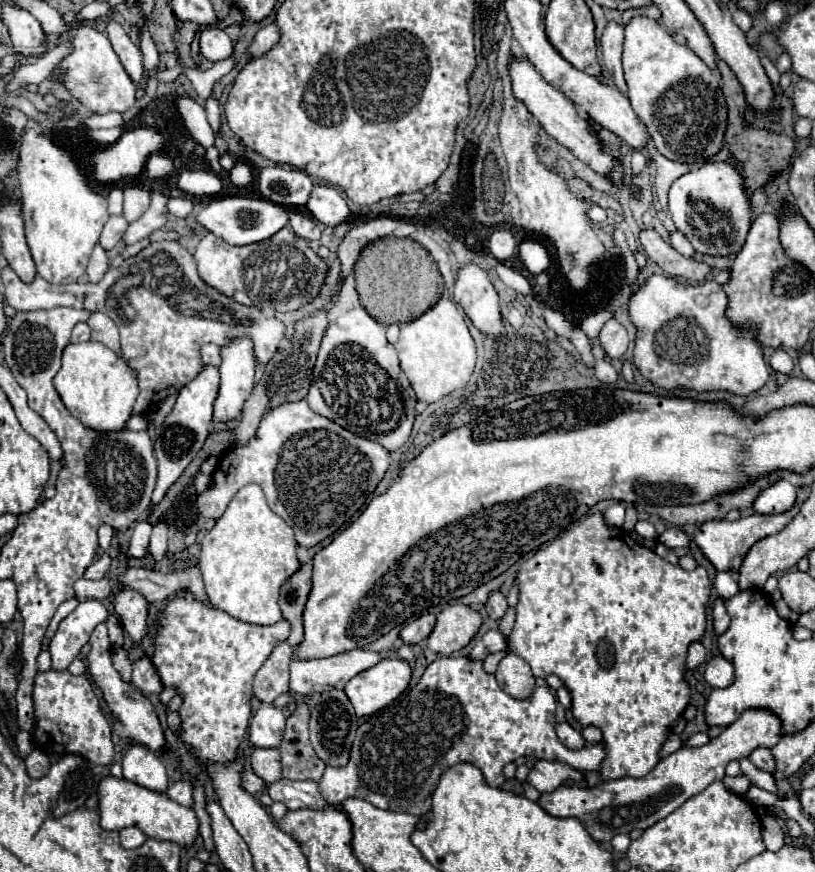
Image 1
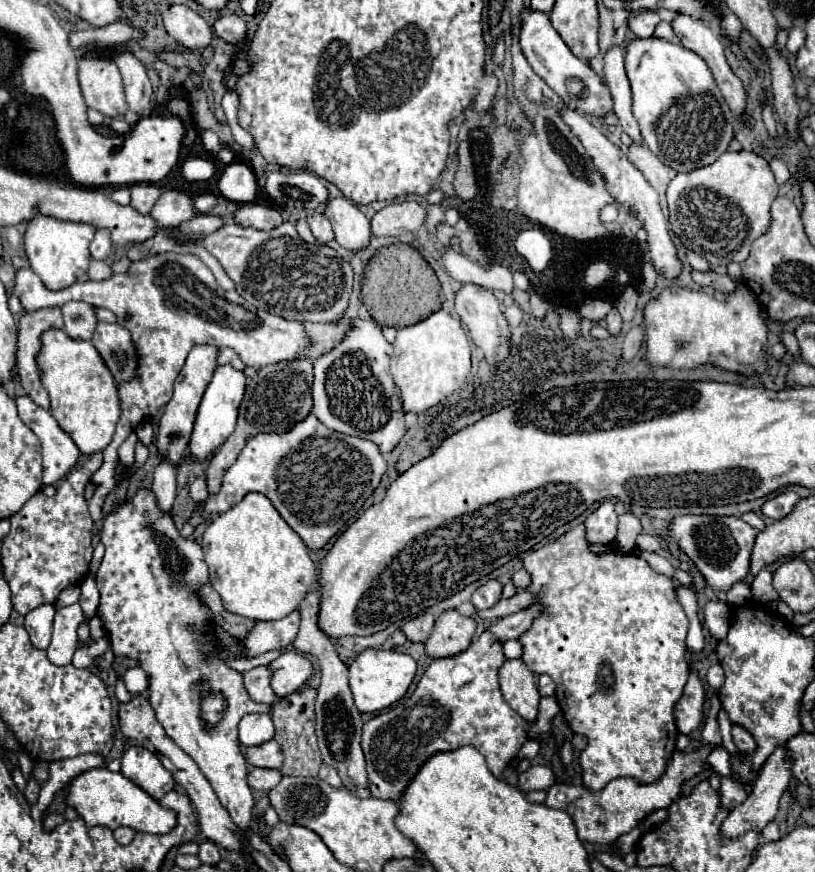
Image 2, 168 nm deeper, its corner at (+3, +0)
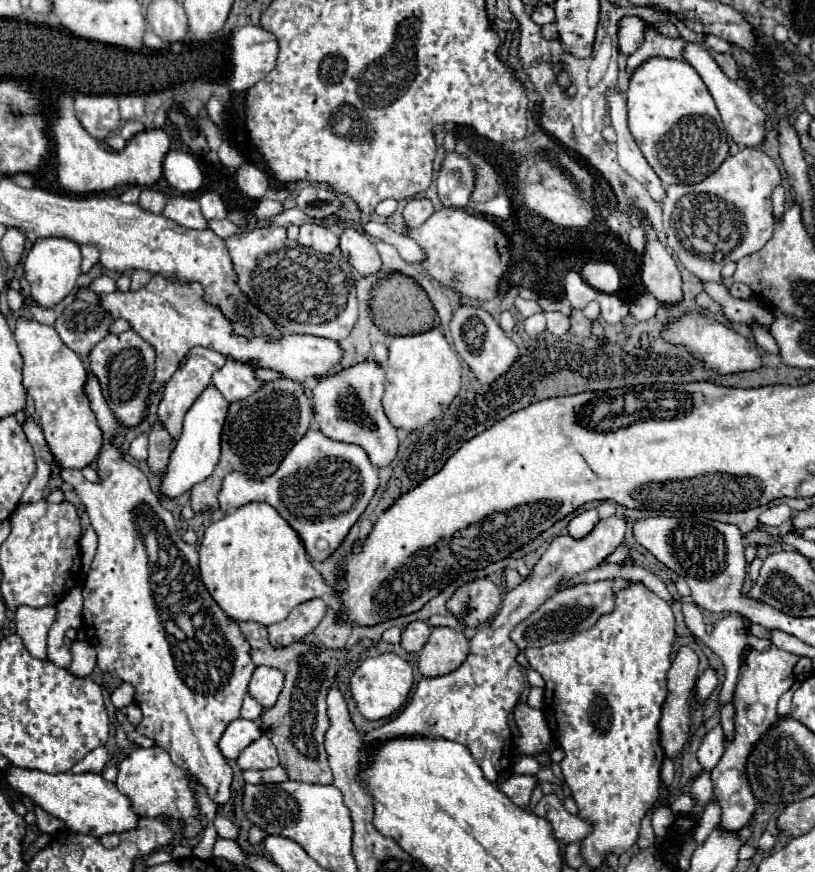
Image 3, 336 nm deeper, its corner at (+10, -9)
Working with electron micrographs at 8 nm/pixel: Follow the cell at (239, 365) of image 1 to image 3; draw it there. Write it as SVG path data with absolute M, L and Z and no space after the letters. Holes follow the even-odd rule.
M214 385L206 387L206 391L188 409L188 413L184 417L182 435L176 441L176 447L170 455L170 463L168 463L162 483L160 483L162 497L176 499L182 493L190 491L196 483L206 481L212 475L214 467L218 465L218 457L220 457L220 433L222 433L222 425L226 419L226 411L228 411L228 403L224 401L224 397L220 395L220 391Z

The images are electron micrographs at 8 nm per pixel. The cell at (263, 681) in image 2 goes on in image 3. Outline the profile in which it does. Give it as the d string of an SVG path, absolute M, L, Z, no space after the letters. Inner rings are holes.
M246 695L240 717L242 717L242 719L250 719L250 721L258 721L258 719L260 719L260 713L262 713L260 703L258 703L256 699L252 699L250 695Z

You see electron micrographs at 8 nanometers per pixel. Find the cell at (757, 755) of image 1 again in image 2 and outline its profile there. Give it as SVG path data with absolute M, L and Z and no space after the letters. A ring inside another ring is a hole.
M733 724L733 742L735 742L735 746L743 752L743 754L753 754L755 752L755 748L757 748L757 744L755 744L755 738L743 728L743 726L735 726Z

